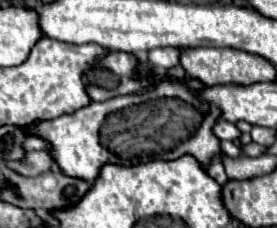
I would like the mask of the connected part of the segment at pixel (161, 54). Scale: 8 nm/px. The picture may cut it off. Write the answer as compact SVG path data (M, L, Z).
M159 47L159 49L147 51L147 61L151 61L151 65L155 65L155 69L165 71L165 69L179 65L179 53L175 47Z

